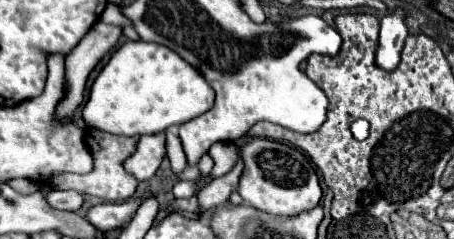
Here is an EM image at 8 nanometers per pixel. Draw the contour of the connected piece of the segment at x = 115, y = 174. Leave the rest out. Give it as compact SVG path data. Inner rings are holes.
M87 130L87 146L91 148L93 160L95 160L93 170L81 176L77 176L77 174L55 174L55 178L51 180L53 188L77 190L81 194L99 196L99 198L113 200L113 202L123 202L123 200L131 198L135 188L137 188L137 180L123 170L123 160L135 150L135 142L137 142L137 138L111 136L111 134L105 134L99 130Z

